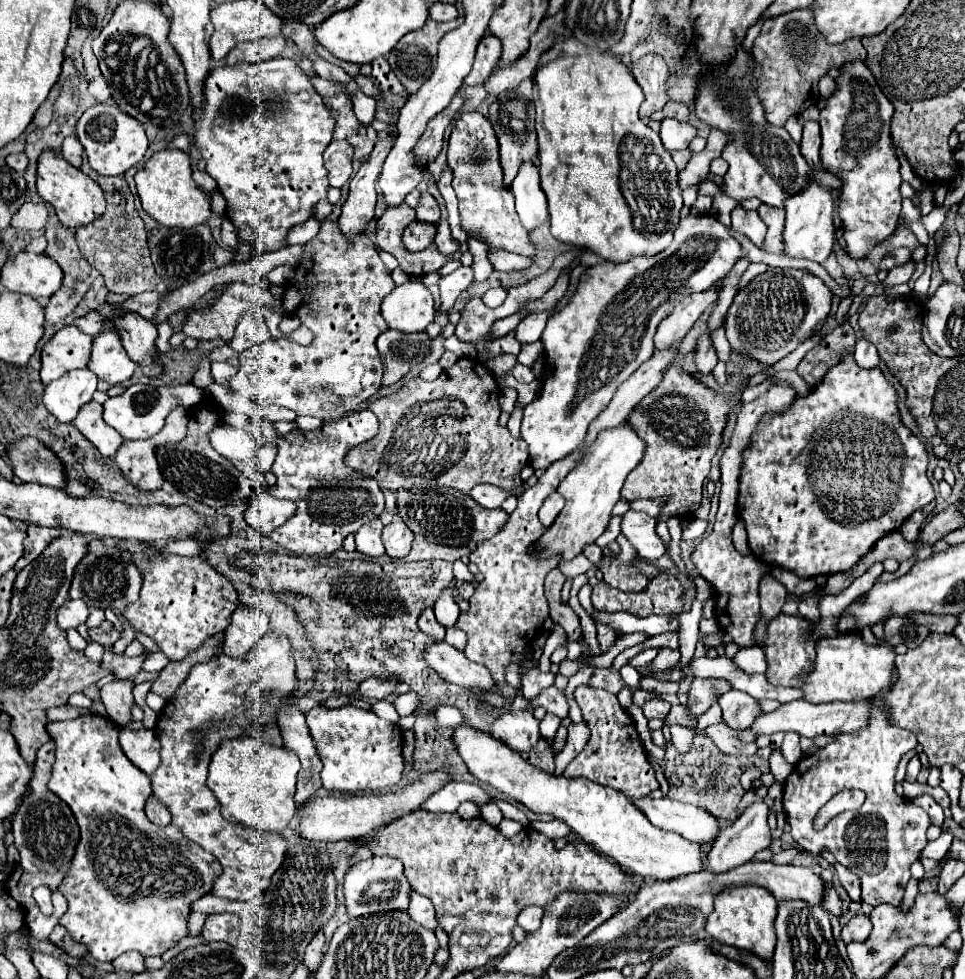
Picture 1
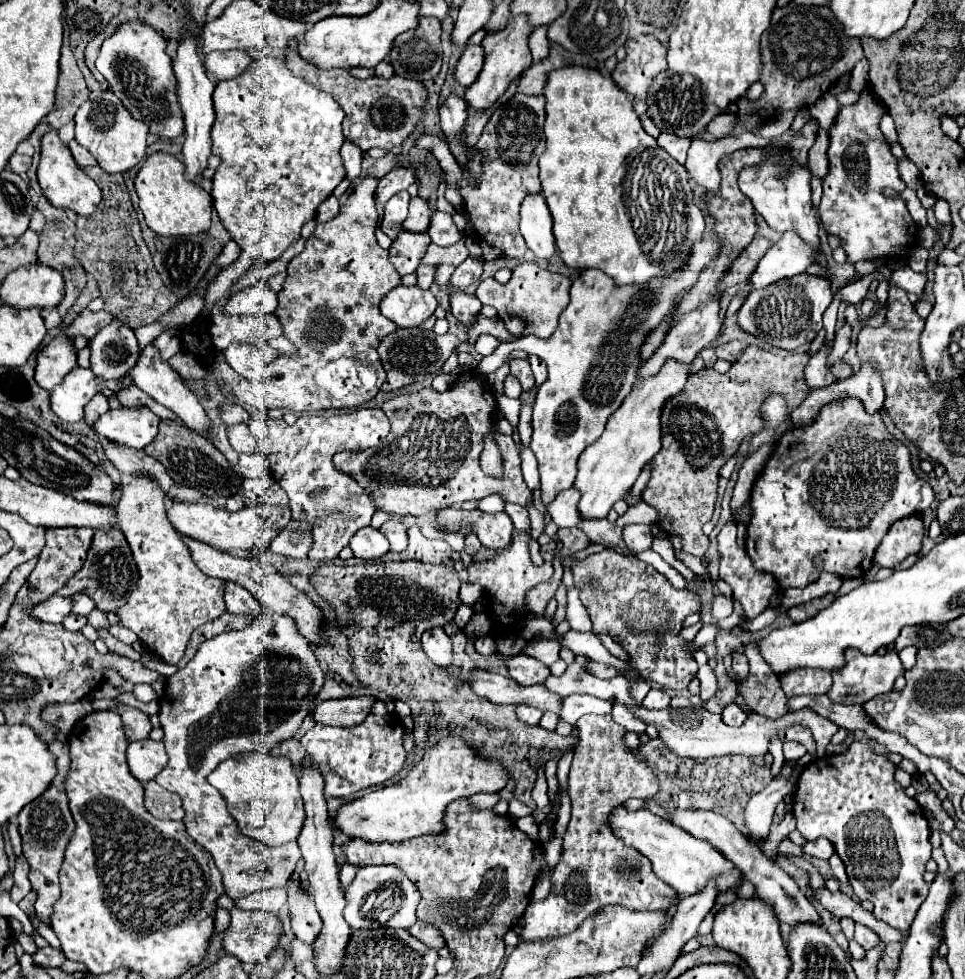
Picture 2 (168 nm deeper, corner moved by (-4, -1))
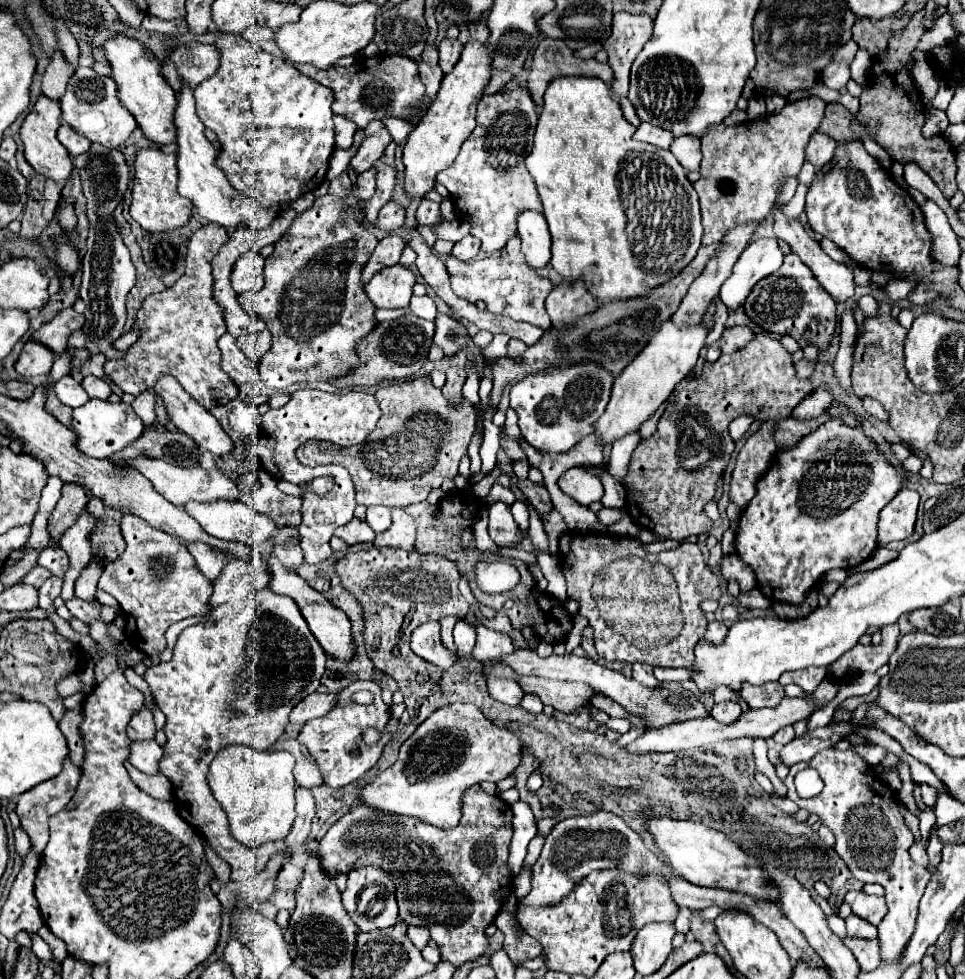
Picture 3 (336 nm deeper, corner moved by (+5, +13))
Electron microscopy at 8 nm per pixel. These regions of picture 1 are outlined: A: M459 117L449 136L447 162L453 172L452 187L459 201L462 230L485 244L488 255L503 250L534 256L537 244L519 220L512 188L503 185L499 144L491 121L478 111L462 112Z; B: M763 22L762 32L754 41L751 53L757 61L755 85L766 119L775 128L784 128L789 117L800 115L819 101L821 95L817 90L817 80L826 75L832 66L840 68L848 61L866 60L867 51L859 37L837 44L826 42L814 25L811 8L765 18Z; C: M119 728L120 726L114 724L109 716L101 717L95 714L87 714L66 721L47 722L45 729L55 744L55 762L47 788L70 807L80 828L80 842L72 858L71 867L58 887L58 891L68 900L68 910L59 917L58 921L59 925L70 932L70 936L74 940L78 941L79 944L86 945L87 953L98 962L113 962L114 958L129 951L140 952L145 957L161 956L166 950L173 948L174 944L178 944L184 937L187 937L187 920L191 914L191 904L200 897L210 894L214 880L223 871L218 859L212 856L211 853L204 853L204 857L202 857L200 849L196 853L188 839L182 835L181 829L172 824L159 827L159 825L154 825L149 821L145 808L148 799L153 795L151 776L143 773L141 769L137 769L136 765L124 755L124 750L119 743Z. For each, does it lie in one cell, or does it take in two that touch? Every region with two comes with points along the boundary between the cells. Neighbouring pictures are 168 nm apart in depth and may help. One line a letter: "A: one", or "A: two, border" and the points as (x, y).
A: one
B: one
C: one

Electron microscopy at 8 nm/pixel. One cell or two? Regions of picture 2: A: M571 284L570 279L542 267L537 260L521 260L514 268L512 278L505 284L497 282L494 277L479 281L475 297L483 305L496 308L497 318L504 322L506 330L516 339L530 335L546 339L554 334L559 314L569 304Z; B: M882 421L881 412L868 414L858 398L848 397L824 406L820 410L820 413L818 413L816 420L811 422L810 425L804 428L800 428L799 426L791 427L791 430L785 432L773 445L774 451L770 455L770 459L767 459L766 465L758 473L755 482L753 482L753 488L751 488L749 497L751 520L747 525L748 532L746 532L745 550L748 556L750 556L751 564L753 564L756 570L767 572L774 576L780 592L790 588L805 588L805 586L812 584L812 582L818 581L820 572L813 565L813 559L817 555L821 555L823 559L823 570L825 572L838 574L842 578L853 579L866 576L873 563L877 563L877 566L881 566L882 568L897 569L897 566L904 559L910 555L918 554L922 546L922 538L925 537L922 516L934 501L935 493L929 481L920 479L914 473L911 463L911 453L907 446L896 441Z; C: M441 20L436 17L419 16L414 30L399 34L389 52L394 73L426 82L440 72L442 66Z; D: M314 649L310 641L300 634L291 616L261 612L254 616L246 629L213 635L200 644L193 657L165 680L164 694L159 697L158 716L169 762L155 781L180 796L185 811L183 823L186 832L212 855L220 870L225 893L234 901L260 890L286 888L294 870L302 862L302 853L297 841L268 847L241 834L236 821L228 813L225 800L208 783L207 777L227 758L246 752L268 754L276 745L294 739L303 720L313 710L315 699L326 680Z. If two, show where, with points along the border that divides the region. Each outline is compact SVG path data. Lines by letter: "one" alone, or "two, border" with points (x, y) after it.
A: one
B: two, border (921, 516), (914, 514), (900, 517), (887, 530), (885, 536), (875, 549), (873, 562)
C: one
D: one

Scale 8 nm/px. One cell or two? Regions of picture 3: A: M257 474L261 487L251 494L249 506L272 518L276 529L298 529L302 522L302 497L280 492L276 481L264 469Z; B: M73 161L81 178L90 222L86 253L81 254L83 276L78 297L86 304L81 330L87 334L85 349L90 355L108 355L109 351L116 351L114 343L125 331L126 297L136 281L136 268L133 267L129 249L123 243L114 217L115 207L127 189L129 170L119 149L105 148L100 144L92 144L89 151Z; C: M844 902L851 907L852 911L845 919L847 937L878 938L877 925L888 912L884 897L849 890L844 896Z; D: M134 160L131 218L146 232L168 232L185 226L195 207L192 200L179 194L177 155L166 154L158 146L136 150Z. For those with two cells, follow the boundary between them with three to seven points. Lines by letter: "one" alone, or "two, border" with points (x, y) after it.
A: one
B: one
C: two, border (851, 913), (862, 917), (876, 927)
D: one

